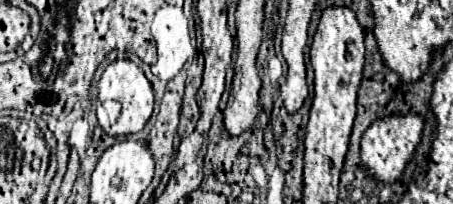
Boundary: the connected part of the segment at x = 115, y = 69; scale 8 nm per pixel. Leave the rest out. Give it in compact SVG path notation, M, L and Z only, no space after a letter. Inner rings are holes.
M117 58L111 64L107 64L99 84L97 84L97 118L99 126L111 134L111 136L125 136L125 134L135 134L143 130L147 120L151 118L153 112L153 100L155 92L151 82L145 78L143 70L131 62L129 58Z

